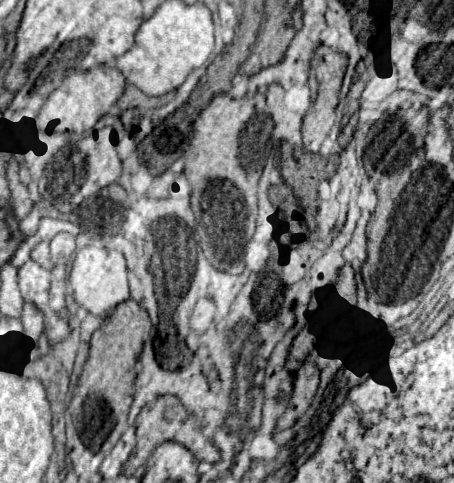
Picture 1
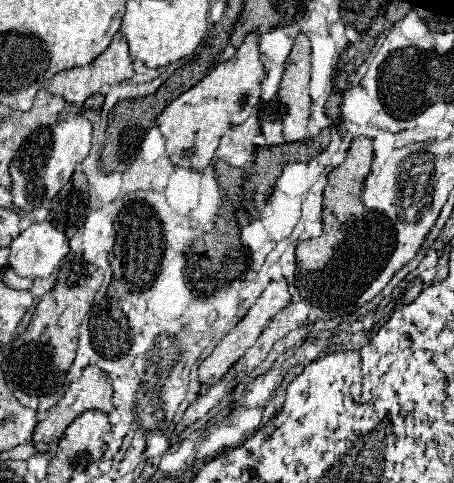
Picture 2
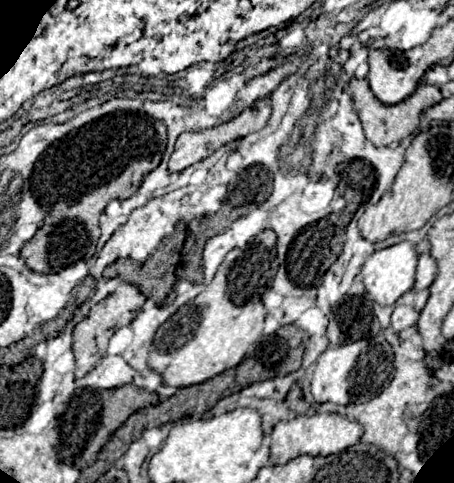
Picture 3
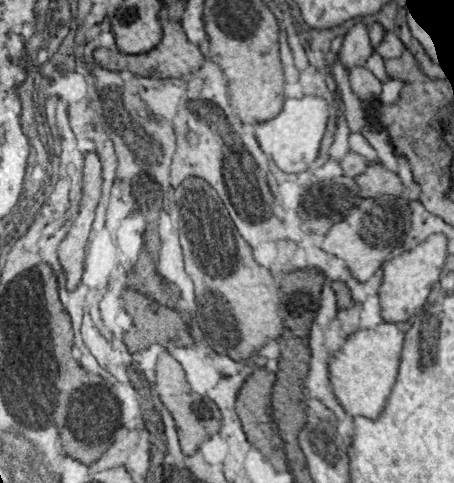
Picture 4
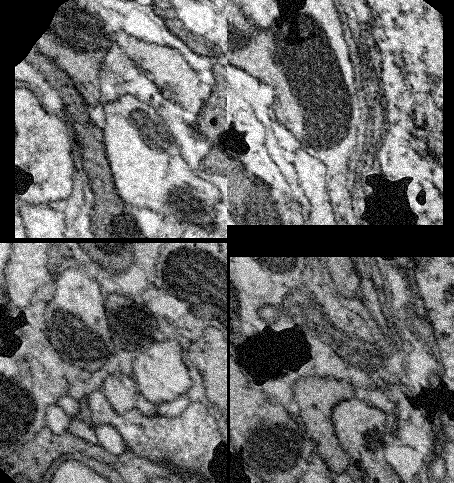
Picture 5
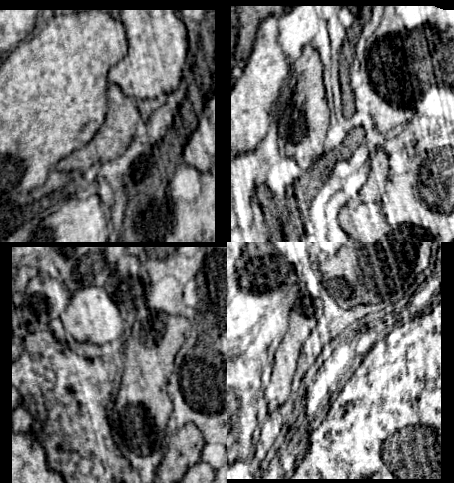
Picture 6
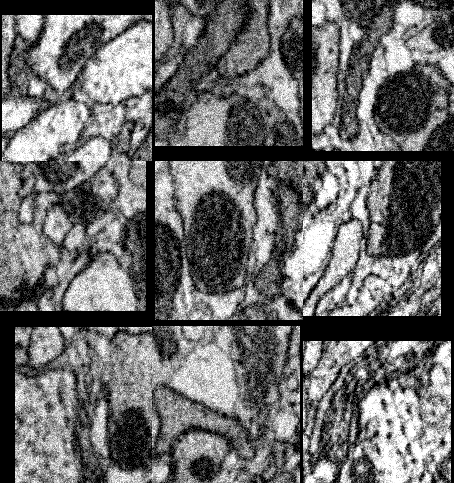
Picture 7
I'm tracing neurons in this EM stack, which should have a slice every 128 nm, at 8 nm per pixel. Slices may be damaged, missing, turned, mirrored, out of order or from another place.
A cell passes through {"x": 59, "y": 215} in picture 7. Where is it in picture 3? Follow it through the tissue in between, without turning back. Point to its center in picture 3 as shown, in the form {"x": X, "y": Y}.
{"x": 402, "y": 315}

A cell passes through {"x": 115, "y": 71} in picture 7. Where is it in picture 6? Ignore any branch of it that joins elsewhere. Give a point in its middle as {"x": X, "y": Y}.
{"x": 157, "y": 48}

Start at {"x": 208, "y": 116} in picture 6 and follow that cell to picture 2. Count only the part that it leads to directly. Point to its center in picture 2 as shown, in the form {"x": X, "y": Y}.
{"x": 192, "y": 122}

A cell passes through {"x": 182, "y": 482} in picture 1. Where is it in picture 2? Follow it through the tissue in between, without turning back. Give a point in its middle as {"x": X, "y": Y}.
{"x": 84, "y": 442}

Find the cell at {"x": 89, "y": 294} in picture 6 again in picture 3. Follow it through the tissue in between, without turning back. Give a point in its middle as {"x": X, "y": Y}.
{"x": 387, "y": 274}

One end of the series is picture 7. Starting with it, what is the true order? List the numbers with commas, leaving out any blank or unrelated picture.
7, 4, 1, 3, 5, 2, 6

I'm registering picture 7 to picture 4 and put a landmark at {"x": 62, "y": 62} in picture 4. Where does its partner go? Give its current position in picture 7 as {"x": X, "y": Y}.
{"x": 278, "y": 456}

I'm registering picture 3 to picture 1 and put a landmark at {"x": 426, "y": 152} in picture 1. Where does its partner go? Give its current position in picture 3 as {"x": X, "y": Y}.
{"x": 29, "y": 216}

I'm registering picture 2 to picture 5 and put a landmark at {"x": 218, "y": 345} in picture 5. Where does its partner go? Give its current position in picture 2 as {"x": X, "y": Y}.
{"x": 88, "y": 293}

